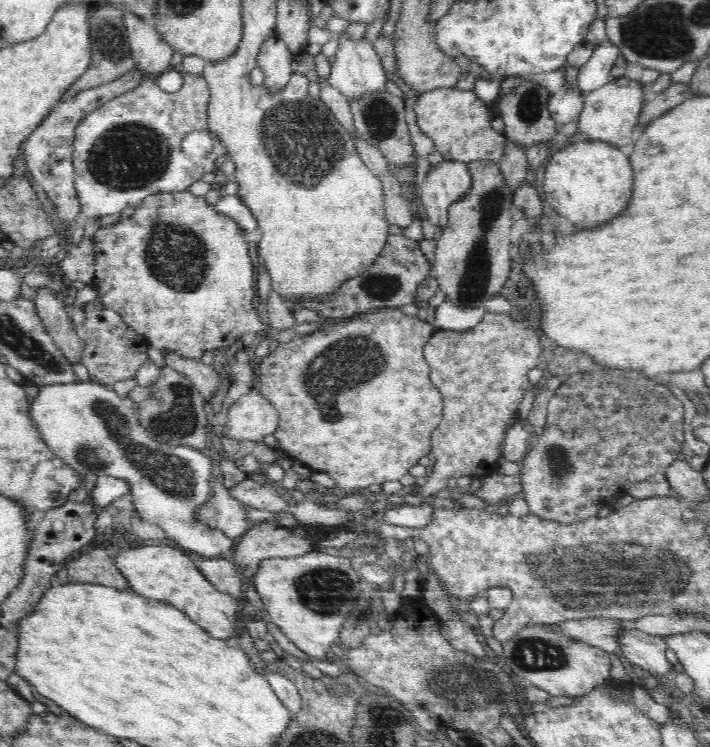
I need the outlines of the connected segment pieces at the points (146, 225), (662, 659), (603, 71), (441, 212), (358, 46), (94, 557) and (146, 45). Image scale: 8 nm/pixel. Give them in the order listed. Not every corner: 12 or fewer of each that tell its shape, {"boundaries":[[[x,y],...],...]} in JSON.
{"boundaries":[[[152,194],[95,232],[97,302],[200,359],[272,331],[246,234]],[[632,629],[619,636],[621,659],[655,678],[673,668],[665,639]],[[597,45],[577,74],[577,86],[590,92],[608,83],[620,49]],[[444,160],[420,184],[423,217],[443,231],[470,195],[467,163]],[[340,34],[327,81],[350,102],[384,90],[372,43]],[[100,546],[68,561],[70,583],[130,590],[113,554]],[[126,14],[130,56],[145,76],[170,68],[175,50],[145,19]]]}

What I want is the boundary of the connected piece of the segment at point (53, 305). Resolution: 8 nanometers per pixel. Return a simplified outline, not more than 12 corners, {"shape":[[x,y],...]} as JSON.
{"shape":[[36,291],[36,311],[70,364],[85,342],[77,335],[64,298]]}

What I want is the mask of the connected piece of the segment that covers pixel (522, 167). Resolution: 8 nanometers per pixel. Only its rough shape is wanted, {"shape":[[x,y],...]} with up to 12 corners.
{"shape":[[505,140],[498,162],[514,195],[527,181],[527,148]]}

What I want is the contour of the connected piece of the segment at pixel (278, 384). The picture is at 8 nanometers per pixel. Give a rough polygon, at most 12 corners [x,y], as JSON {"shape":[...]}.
{"shape":[[399,309],[259,360],[277,448],[340,496],[430,452],[442,396]]}

